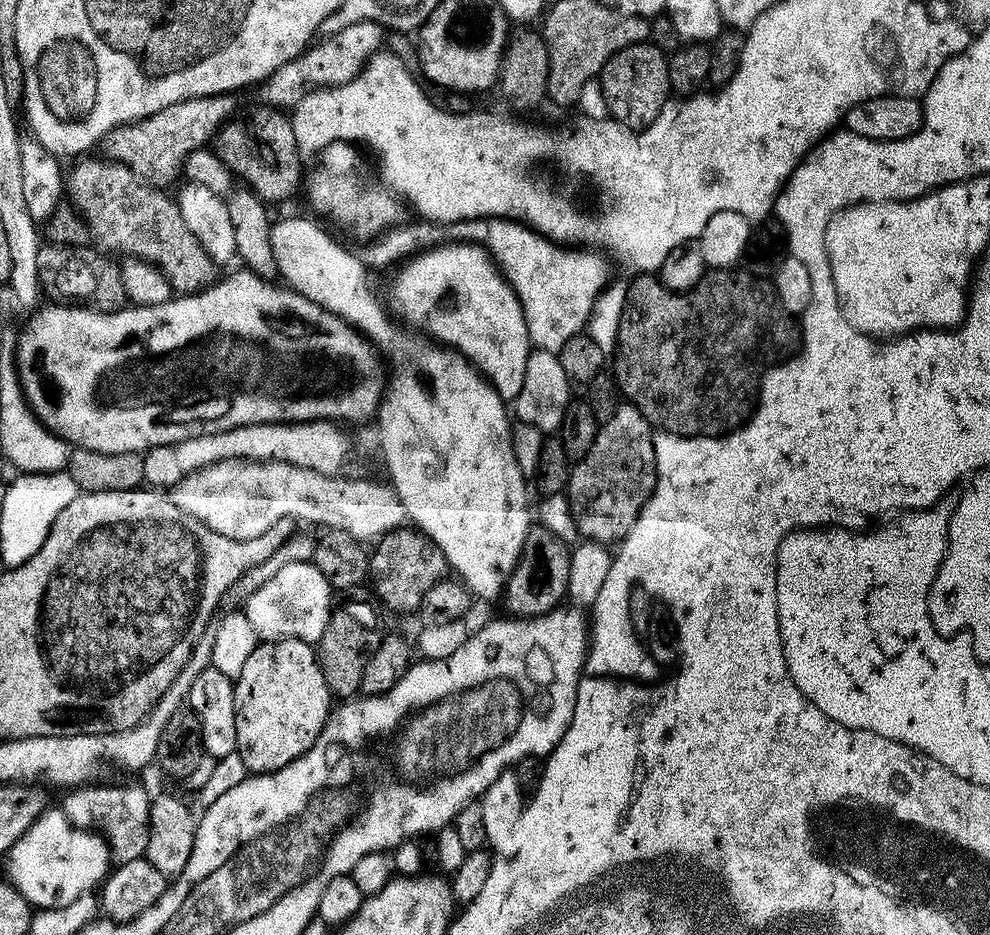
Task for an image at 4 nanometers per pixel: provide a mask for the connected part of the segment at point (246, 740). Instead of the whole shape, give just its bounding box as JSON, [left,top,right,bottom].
[234,640,334,774]

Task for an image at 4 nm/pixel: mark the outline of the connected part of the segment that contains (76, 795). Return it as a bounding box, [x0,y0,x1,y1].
[62,784,150,864]

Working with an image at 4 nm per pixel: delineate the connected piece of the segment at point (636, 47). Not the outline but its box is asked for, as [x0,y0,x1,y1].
[598,42,669,128]

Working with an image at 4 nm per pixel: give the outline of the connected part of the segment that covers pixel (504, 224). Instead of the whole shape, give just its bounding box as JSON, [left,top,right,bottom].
[446,216,606,353]

